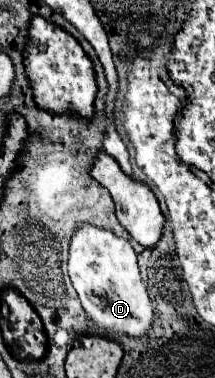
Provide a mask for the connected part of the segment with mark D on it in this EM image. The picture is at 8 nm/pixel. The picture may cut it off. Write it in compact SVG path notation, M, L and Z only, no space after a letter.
M93 224L77 226L69 246L69 278L91 324L129 336L141 336L149 330L153 322L153 308L139 276L137 254L129 240Z

